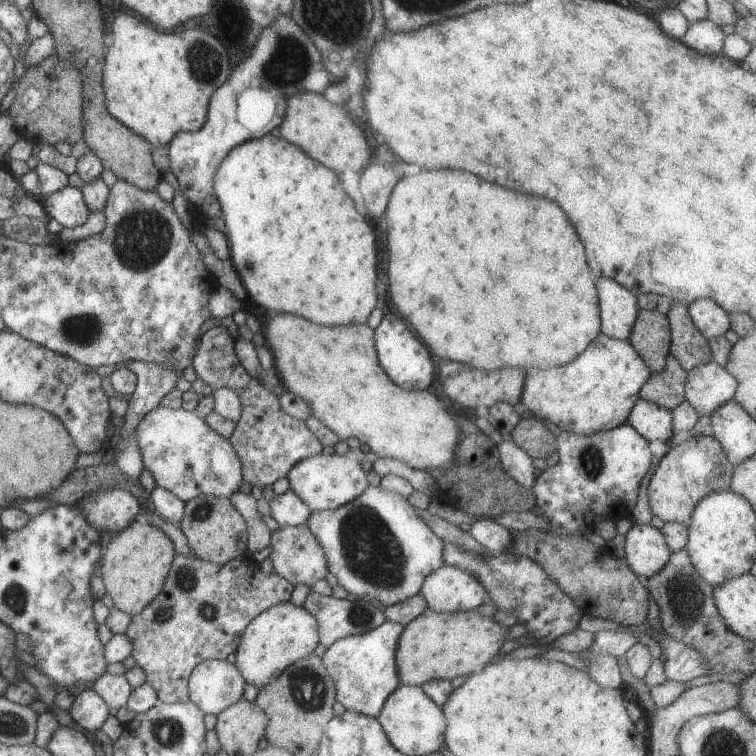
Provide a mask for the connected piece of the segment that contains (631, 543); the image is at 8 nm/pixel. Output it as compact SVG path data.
M633 524L625 538L625 561L638 576L650 579L658 574L671 556L661 530L648 524Z

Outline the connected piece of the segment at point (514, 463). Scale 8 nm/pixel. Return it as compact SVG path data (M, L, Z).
M513 440L498 443L497 451L506 474L524 488L533 490L536 476L533 459Z

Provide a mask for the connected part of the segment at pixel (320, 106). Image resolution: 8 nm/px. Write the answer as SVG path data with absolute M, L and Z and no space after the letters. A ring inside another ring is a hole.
M303 91L287 98L286 116L280 126L280 132L281 138L292 142L313 160L337 174L349 169L359 172L370 166L372 151L368 147L364 130L342 105L333 104L322 93Z

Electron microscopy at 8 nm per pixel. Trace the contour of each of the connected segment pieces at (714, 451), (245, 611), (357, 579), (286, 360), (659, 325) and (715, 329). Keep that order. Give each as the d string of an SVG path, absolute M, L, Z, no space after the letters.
M714 436L684 437L681 443L673 443L649 484L648 497L652 513L664 523L678 522L689 527L692 512L702 498L716 492L731 490L734 468L728 461L722 444Z
M177 554L168 572L162 592L138 614L131 616L125 635L132 642L132 657L146 674L159 701L186 703L189 698L189 679L192 672L206 659L225 660L236 651L246 626L264 610L280 602L289 602L294 586L275 571L264 573L258 566L248 566L248 555L234 558L224 565L213 564L196 556Z
M369 485L358 498L341 508L312 511L307 526L324 550L328 571L334 574L340 586L348 591L349 597L368 600L378 598L384 607L390 607L421 593L426 576L444 566L445 543L430 530L430 526L415 510L406 496L392 490L384 490L381 485Z
M274 314L272 318L268 318L266 322L266 330L264 330L264 336L266 345L271 349L275 361L275 372L281 377L281 383L285 390L290 391L300 398L304 398L312 410L312 415L324 424L328 426L329 430L332 430L341 441L346 441L351 436L357 438L362 444L365 450L372 450L372 452L378 455L378 458L391 458L393 460L402 460L406 466L410 466L412 469L428 471L434 469L442 469L444 466L452 466L452 460L456 458L456 446L460 444L460 438L463 437L463 431L458 426L458 423L452 415L450 415L445 409L446 406L440 402L438 396L434 396L433 392L428 390L404 390L397 386L388 377L388 374L384 371L384 368L378 361L378 356L375 348L375 330L372 330L367 323L362 326L320 326L320 324L314 324L306 318L298 318L298 316L280 316L280 314Z
M640 309L629 342L651 373L664 372L671 348L671 330L666 315Z
M704 298L688 306L692 322L706 339L723 336L728 330L731 330L730 315L722 309L718 302Z

